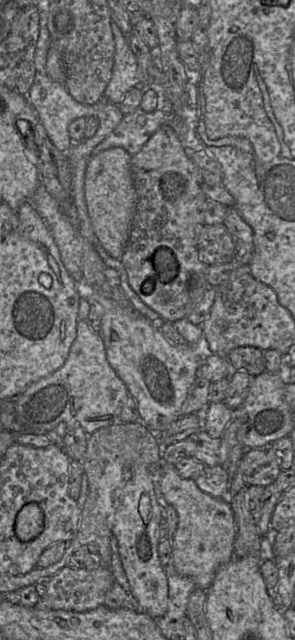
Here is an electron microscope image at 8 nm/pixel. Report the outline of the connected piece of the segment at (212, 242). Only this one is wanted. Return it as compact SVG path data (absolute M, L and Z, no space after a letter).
M224 223L205 224L198 236L199 259L208 266L234 260L234 243Z

